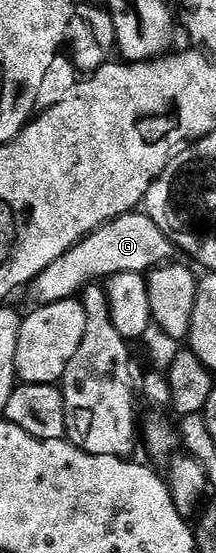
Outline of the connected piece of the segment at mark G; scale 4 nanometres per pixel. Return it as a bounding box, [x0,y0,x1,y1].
[30,213,174,305]

